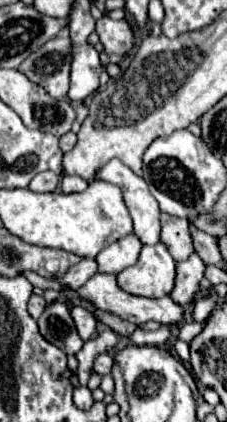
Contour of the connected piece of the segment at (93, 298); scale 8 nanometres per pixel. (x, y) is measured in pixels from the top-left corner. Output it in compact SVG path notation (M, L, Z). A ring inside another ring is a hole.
M95 274L95 278L91 278L85 286L81 286L77 290L77 294L87 300L93 308L101 308L101 310L107 310L107 312L113 312L117 314L119 318L123 320L129 320L133 324L145 324L149 320L155 320L159 324L177 324L179 320L183 320L185 316L185 308L177 302L173 302L169 296L165 298L141 298L141 296L133 296L133 294L127 294L125 290L121 290L117 286L117 280L113 274Z

